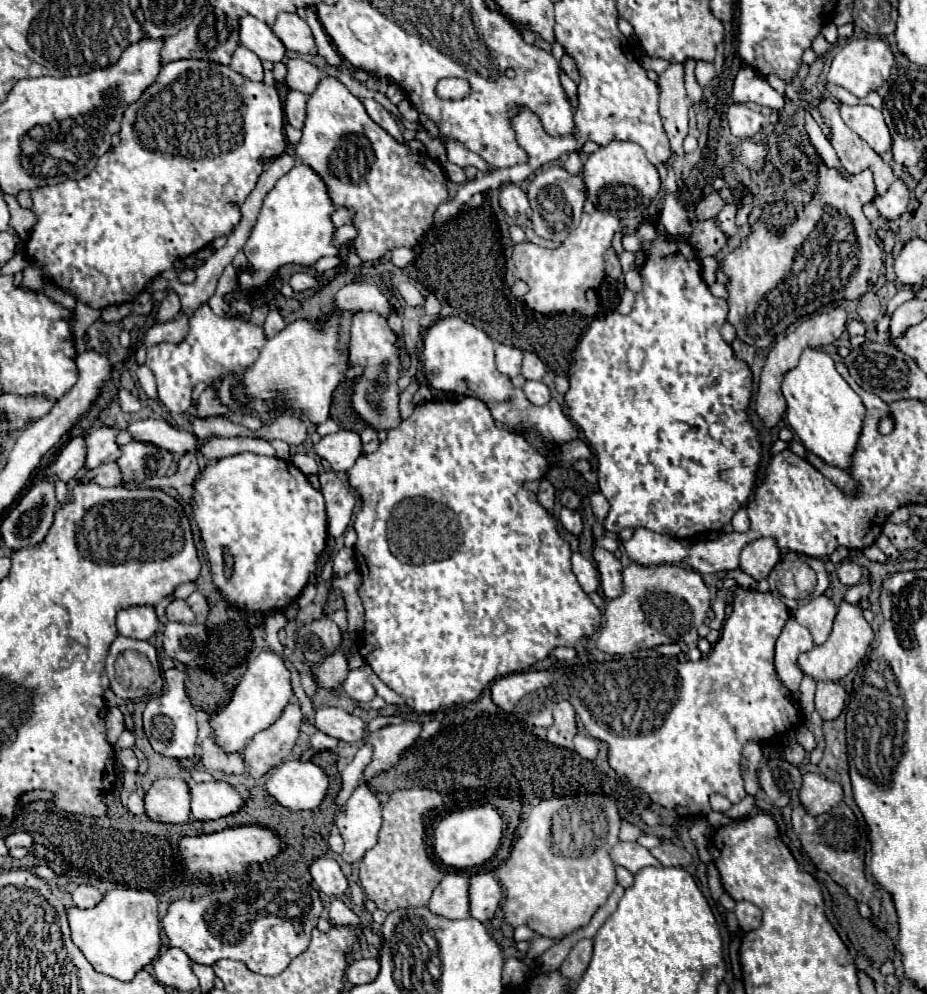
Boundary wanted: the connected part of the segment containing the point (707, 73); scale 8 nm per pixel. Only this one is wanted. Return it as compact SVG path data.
M698 61L696 63L696 81L700 87L708 87L716 77L716 69L714 63L710 61Z

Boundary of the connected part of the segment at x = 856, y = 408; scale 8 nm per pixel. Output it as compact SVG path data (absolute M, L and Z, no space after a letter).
M806 349L800 363L782 379L782 395L788 403L786 415L792 431L800 437L806 449L816 453L830 465L848 469L864 419L864 405L852 387L840 377L834 361L820 349Z

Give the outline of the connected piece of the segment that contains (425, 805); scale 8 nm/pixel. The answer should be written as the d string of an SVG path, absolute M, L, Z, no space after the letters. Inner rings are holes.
M402 789L390 795L390 801L382 809L382 829L380 839L374 849L370 849L360 861L360 883L366 895L378 905L378 909L392 913L396 909L424 907L436 889L436 883L444 873L430 861L424 849L424 815L436 807L442 807L444 799L438 791L430 789Z

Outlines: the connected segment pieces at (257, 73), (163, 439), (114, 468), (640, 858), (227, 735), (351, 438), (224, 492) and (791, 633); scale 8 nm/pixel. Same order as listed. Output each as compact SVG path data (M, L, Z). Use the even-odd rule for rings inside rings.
M238 47L236 51L234 51L234 55L232 55L232 61L230 61L230 67L232 67L232 71L236 71L236 73L240 73L240 75L244 75L246 79L250 79L250 81L262 81L262 63L260 63L260 59L252 53L252 51L248 51L248 49L244 49L244 47Z
M160 419L130 421L126 427L116 427L116 429L118 429L116 441L120 443L120 447L130 443L130 441L152 443L154 447L160 447L164 451L172 451L174 455L184 455L186 451L198 447L198 441L192 433L178 431Z
M116 463L100 465L100 467L92 469L92 471L88 471L88 473L82 477L82 483L96 483L96 485L100 485L100 487L116 487L116 485L122 485L118 465L116 465Z
M618 841L612 849L610 849L610 857L616 865L626 867L628 871L636 873L648 865L660 865L646 847L638 845L638 843L622 843Z
M260 653L254 661L250 661L244 677L240 679L238 687L234 689L232 699L224 705L222 711L216 711L210 715L210 719L216 723L214 739L226 753L238 753L244 749L244 745L260 731L268 729L284 711L284 707L292 699L292 685L290 685L290 673L282 665L282 661L272 653Z
M340 429L338 433L326 435L318 443L314 443L314 453L326 459L332 471L348 471L362 455L362 441L358 433Z
M240 453L210 461L192 483L192 517L206 545L224 547L232 555L230 579L218 589L226 603L234 609L260 615L282 611L302 593L310 575L316 571L318 557L328 537L322 493L314 489L308 477L290 461L256 453Z
M794 617L788 619L784 625L778 641L776 641L776 653L774 653L774 667L778 679L784 683L790 695L798 693L800 681L802 681L802 671L796 663L798 655L804 651L810 651L812 645L812 635L806 627L802 627Z

